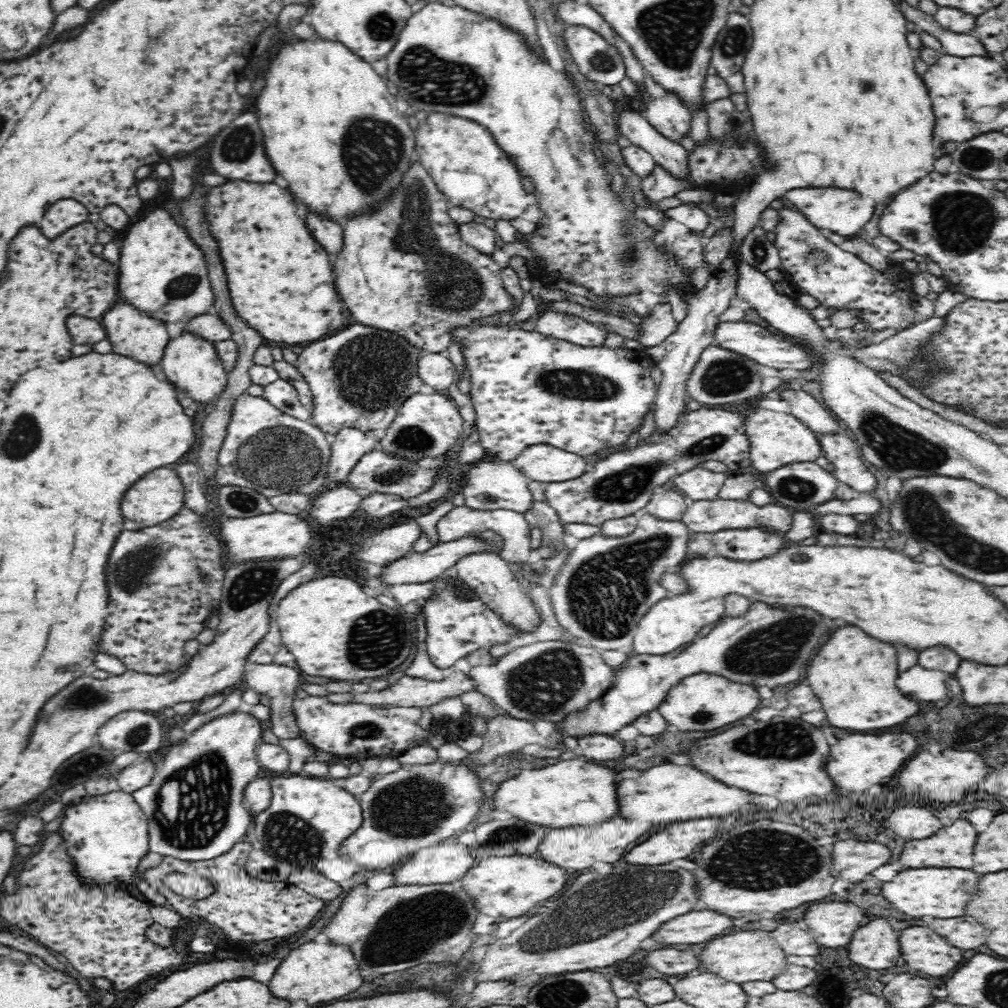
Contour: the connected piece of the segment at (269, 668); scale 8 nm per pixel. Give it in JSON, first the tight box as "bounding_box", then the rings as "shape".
{"bounding_box":[245,664,300,739],"shape":[[[252,664],[245,671],[247,686],[272,703],[271,731],[280,739],[298,738],[299,726],[291,704],[300,690],[296,669],[270,664]]]}

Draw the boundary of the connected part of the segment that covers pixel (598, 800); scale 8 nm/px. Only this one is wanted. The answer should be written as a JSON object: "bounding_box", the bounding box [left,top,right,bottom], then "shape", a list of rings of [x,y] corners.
{"bounding_box":[492,760,618,829],"shape":[[[566,760],[557,762],[552,766],[540,768],[540,770],[523,770],[512,773],[509,779],[500,782],[492,796],[492,810],[509,813],[514,819],[548,827],[549,829],[561,829],[569,826],[596,825],[596,822],[604,822],[606,818],[612,818],[618,812],[616,802],[616,772],[604,766],[596,766],[582,760]]]}

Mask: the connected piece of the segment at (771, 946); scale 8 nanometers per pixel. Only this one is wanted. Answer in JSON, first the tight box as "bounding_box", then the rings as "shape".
{"bounding_box":[700,930,786,984],"shape":[[[742,930],[742,932],[734,932],[728,936],[710,940],[708,946],[702,950],[700,960],[710,972],[738,984],[754,982],[754,980],[770,982],[774,976],[778,976],[786,968],[784,952],[776,944],[776,940],[770,936],[770,932],[764,932],[764,930]]]}

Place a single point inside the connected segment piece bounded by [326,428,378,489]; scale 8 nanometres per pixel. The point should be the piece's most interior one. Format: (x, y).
(351, 444)

